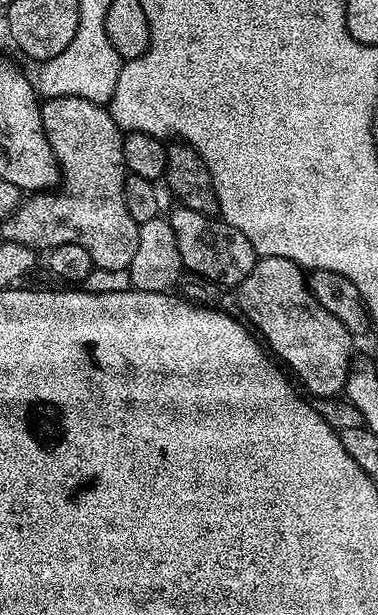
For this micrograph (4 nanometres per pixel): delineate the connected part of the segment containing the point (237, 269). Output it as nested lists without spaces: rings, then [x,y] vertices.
[[[176,207],[170,214],[170,220],[178,239],[178,253],[182,255],[182,263],[189,274],[224,287],[239,287],[246,275],[254,271],[258,260],[256,252],[254,247],[250,247],[250,239],[246,239],[238,227],[230,227],[230,223],[222,219],[207,217],[183,207]]]

